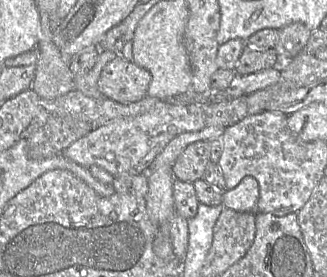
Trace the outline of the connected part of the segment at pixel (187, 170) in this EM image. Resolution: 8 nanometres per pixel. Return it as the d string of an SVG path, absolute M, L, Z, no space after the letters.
M209 141L188 145L172 165L174 180L192 183L203 177L209 164Z

